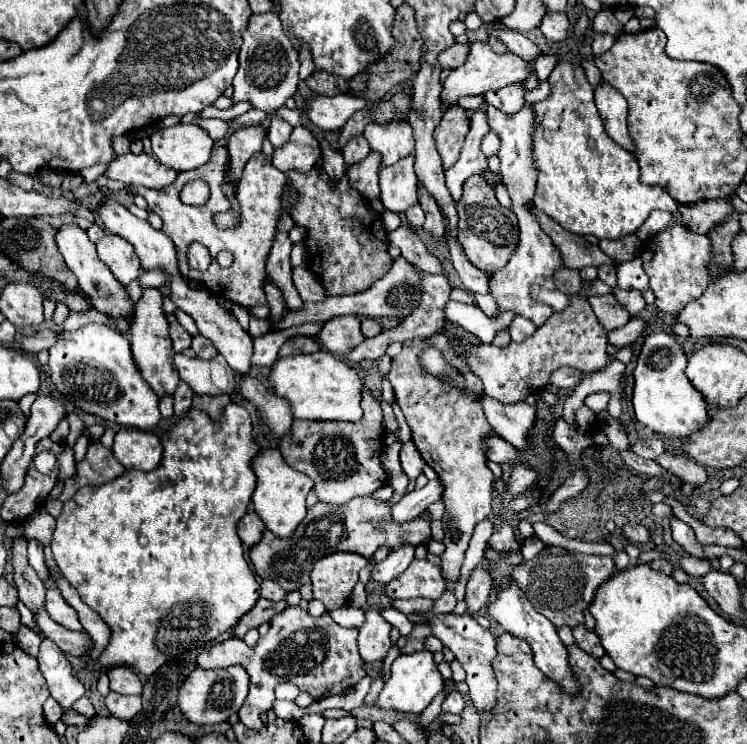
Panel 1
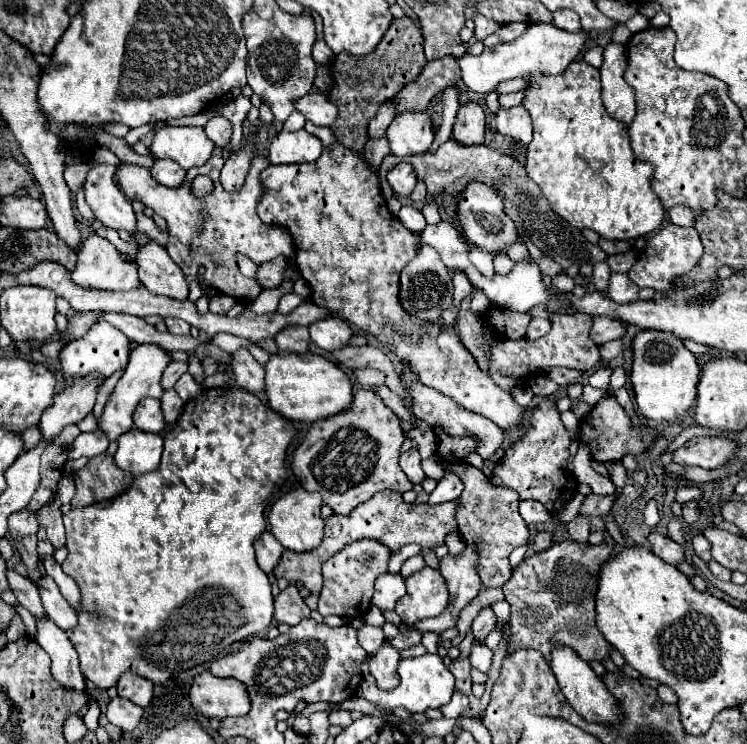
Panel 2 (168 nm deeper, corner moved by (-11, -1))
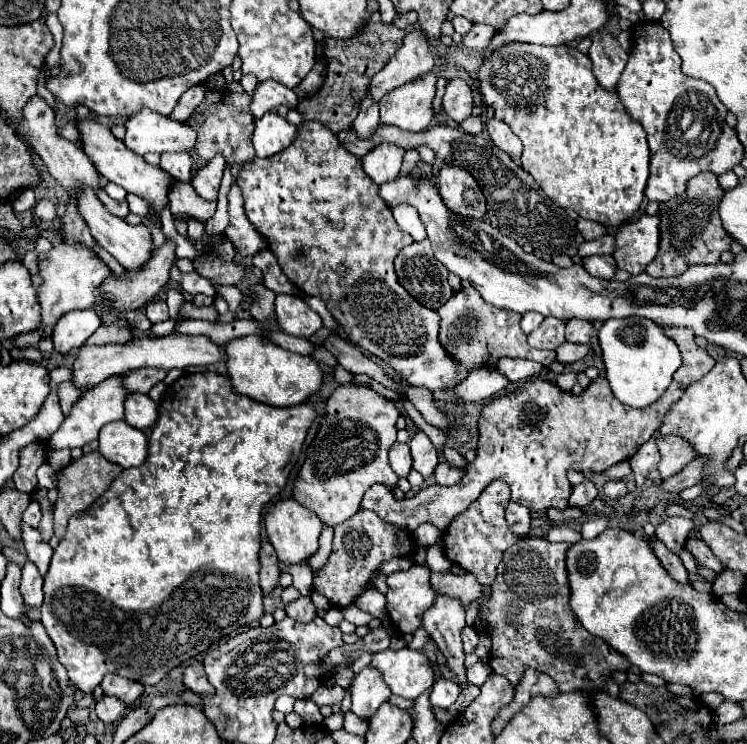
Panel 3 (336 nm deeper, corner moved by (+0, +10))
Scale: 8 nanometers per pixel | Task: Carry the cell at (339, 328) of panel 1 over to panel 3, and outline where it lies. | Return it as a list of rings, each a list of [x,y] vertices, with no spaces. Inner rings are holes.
[[[276,295],[274,313],[278,327],[294,337],[310,337],[316,329],[322,327],[322,319],[316,311],[312,311],[304,299],[294,295]]]

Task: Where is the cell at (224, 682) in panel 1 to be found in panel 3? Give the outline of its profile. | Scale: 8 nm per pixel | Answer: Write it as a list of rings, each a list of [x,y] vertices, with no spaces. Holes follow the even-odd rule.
[[[194,663],[194,665],[186,667],[186,671],[184,671],[184,685],[190,691],[198,693],[198,695],[212,695],[212,685],[206,679],[202,663]]]

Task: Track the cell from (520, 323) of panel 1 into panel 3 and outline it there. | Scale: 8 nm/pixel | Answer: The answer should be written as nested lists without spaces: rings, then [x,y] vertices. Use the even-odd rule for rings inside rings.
[[[524,313],[522,315],[522,331],[526,335],[530,335],[534,329],[538,329],[538,325],[544,321],[544,317],[540,317],[538,313]]]

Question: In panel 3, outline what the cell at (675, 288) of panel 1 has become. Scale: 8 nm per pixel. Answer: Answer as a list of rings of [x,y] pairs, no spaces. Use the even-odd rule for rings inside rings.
[[[642,215],[636,221],[624,223],[616,237],[616,249],[612,257],[618,269],[626,269],[630,275],[638,275],[658,253],[658,225],[656,217]]]

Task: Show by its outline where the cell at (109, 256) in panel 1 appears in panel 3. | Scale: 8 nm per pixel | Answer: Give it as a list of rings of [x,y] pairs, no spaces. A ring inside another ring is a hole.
[[[66,243],[54,245],[48,253],[38,255],[38,271],[44,283],[36,289],[36,301],[40,305],[40,325],[44,329],[54,327],[56,321],[68,311],[94,307],[100,299],[100,283],[110,275],[110,267],[92,251],[88,251],[86,247],[74,247]]]

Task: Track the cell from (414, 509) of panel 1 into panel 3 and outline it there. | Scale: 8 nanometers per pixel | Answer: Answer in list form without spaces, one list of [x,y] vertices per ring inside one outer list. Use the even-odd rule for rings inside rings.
[[[442,461],[434,471],[434,479],[438,485],[456,485],[464,477],[464,473],[466,473],[464,467],[456,467],[448,461]]]

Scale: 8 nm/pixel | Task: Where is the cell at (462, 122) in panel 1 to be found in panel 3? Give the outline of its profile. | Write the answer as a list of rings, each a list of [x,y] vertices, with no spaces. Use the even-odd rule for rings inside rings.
[[[450,79],[446,85],[446,93],[442,99],[442,107],[446,115],[460,123],[472,113],[472,89],[464,79]]]

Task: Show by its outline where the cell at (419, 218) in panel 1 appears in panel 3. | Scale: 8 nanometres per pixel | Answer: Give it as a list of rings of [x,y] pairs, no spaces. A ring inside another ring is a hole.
[[[408,149],[404,153],[404,159],[402,159],[402,171],[400,173],[412,173],[416,167],[418,167],[418,161],[420,161],[420,155],[416,149]]]

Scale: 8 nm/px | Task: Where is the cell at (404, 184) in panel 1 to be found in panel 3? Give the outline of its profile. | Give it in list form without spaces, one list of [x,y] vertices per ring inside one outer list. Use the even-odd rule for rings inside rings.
[[[392,143],[376,145],[362,157],[362,169],[376,185],[382,185],[384,181],[392,181],[400,175],[402,155],[404,149],[400,149],[398,145]]]

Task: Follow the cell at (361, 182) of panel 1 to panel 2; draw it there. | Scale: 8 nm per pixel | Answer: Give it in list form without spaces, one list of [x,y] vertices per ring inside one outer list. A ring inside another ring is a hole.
[[[379,138],[379,140],[367,140],[365,148],[363,148],[363,156],[367,160],[369,166],[373,166],[375,170],[381,166],[383,158],[389,154],[389,144],[387,138]]]

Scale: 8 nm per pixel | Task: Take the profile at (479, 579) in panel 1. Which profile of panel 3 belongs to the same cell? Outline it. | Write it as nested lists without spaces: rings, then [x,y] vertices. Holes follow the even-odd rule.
[[[466,627],[462,631],[462,641],[464,641],[464,653],[472,653],[478,645],[478,635],[474,631],[474,627]]]

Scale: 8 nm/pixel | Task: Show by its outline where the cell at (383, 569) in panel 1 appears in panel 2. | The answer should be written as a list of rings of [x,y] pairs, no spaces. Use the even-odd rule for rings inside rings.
[[[385,572],[375,582],[375,594],[373,604],[377,604],[381,610],[393,610],[395,602],[405,594],[405,578],[401,574]]]

